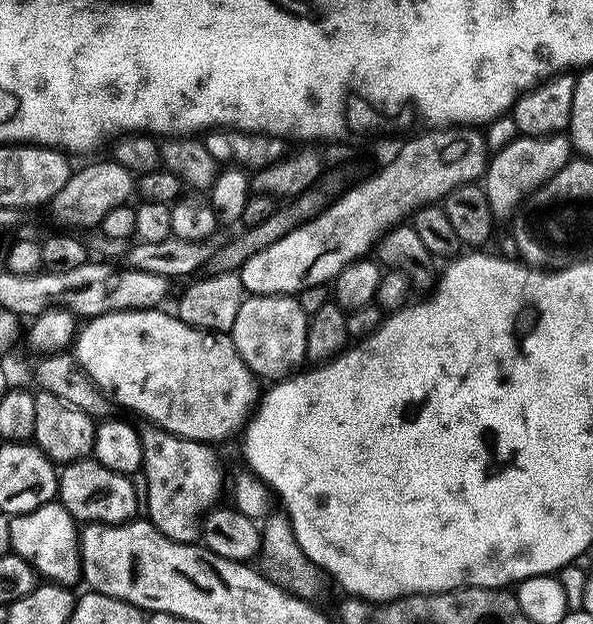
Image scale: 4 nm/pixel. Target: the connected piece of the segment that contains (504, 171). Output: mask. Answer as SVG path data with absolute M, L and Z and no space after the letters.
M552 133L546 137L519 135L511 143L496 150L488 158L483 176L483 188L487 195L487 203L491 203L494 218L508 218L530 193L539 186L546 185L559 171L563 171L563 167L567 167L567 163L574 160L574 157L573 143L565 133Z

